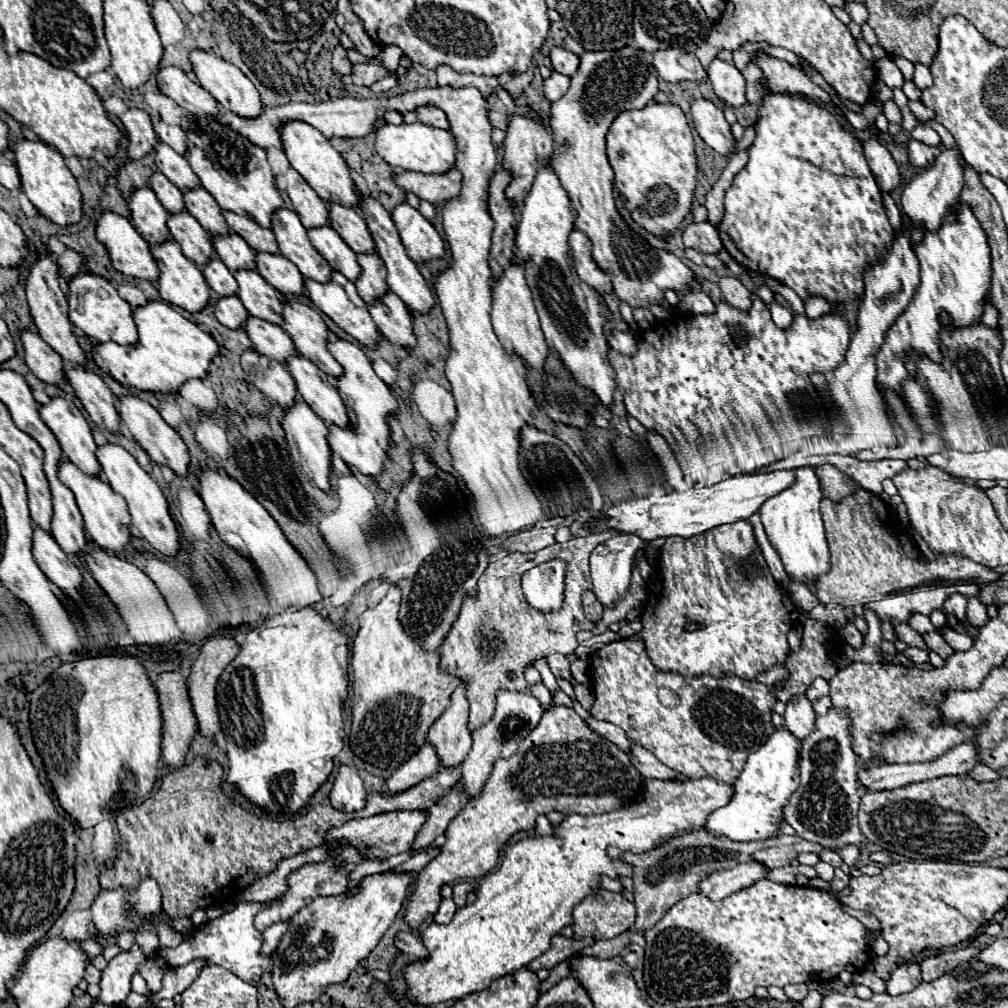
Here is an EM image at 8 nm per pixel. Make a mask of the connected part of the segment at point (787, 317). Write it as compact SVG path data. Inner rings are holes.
M772 302L770 304L770 312L772 312L772 320L778 324L778 326L790 326L792 324L792 312L784 306L780 306L778 302Z

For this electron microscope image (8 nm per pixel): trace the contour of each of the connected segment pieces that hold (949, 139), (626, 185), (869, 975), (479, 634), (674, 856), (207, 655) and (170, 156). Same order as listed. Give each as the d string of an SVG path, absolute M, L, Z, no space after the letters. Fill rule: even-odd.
M928 120L926 124L928 124L930 128L934 128L934 130L942 136L942 146L946 146L946 148L956 148L956 146L954 146L954 142L956 142L954 136L952 136L940 122L936 122L936 120Z
M648 102L640 110L626 110L612 122L606 144L616 188L628 200L634 222L656 236L674 234L692 210L698 170L692 130L682 108Z
M865 970L865 972L856 972L852 975L852 980L855 985L865 984L868 986L874 993L885 993L886 984L884 980L878 977L875 972Z
M598 532L588 534L584 538L572 538L564 544L556 542L538 552L508 552L506 556L490 560L488 568L478 578L476 594L464 598L460 616L440 646L440 670L460 678L466 684L466 700L470 704L470 732L474 732L492 718L496 706L496 692L500 688L524 692L528 688L524 670L532 662L556 652L574 654L578 646L576 634L580 630L594 628L594 624L584 616L582 610L582 594L592 588L592 582L588 578L588 556L592 548L620 534L624 532ZM552 558L560 558L566 562L564 601L556 612L540 612L526 602L524 592L520 588L520 580L526 570L540 566Z
M692 830L684 832L684 836L674 836L672 840L658 844L652 852L632 854L624 852L620 858L626 864L632 864L632 882L634 882L634 906L636 906L636 922L632 928L622 932L616 938L610 940L596 940L592 946L582 948L580 956L600 956L600 958L614 958L618 956L636 934L650 930L666 912L672 908L672 904L680 902L682 898L688 898L690 894L698 892L698 884L712 872L732 868L740 862L762 862L768 868L780 868L790 864L800 852L814 852L820 854L824 846L812 844L810 840L804 840L800 836L776 836L762 842L732 842L728 838L714 838L706 830Z
M210 638L200 648L200 656L192 664L192 670L186 678L188 694L190 694L190 700L192 700L192 710L194 710L194 716L196 716L196 722L198 722L198 732L204 738L214 740L218 730L220 730L220 720L218 720L218 712L216 712L216 690L214 688L216 688L216 682L218 682L220 674L236 658L236 654L238 654L238 646L236 646L234 638Z
M160 142L158 148L156 148L156 166L180 190L192 190L192 188L198 188L200 186L200 180L192 172L188 160L184 156L180 156L178 152L174 152L164 142Z

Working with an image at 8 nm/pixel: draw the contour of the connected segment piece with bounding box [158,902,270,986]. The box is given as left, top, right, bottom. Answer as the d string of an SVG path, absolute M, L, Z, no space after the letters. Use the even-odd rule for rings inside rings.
M242 902L234 910L230 910L210 922L200 924L190 940L184 940L178 948L158 948L158 956L166 960L170 968L186 966L198 958L204 958L210 966L216 964L230 970L244 982L256 986L264 970L270 970L270 960L260 952L262 948L262 932L254 928L256 914L264 908L264 902Z

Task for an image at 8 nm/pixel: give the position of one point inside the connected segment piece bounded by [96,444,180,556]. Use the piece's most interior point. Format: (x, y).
(148, 506)

